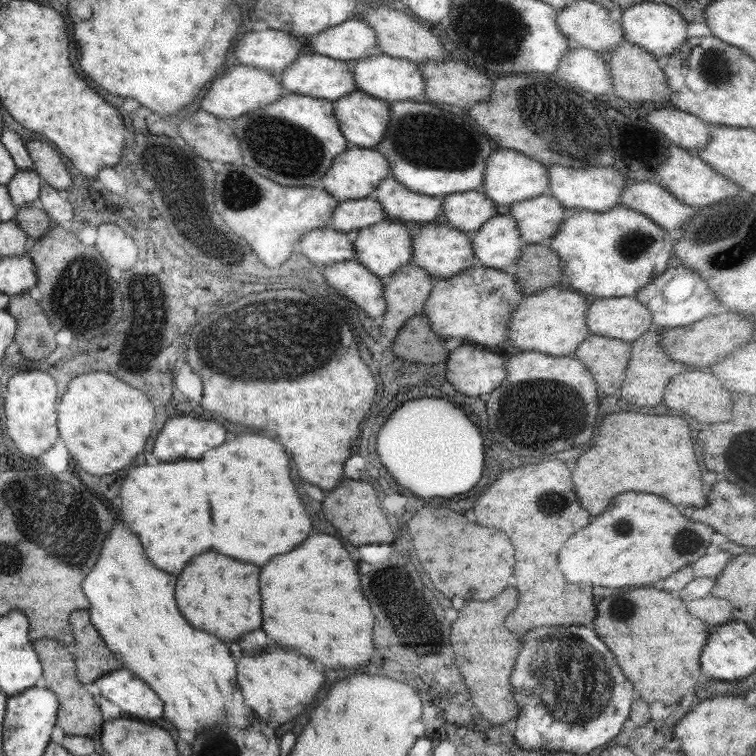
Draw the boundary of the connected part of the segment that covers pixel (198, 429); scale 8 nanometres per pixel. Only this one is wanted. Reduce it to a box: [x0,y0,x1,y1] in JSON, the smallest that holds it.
[151,416,225,462]

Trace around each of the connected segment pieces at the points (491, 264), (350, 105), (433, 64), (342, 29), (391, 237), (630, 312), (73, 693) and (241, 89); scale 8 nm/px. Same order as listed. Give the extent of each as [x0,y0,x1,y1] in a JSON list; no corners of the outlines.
[[470,214,523,272],[332,88,389,149],[417,60,491,110],[308,17,383,64],[354,221,412,280],[585,296,653,343],[32,639,104,738],[199,66,285,122]]

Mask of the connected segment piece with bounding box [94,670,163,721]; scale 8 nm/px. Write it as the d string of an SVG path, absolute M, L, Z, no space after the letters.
M127 670L108 673L94 683L103 698L137 720L152 721L163 714L162 702L153 694L153 690Z

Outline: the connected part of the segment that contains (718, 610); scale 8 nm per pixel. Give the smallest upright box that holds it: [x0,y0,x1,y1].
[687,595,735,624]

